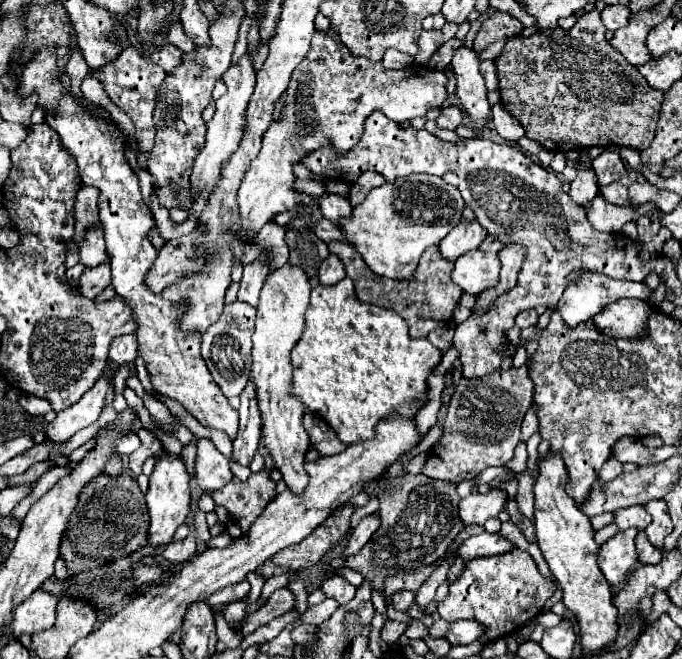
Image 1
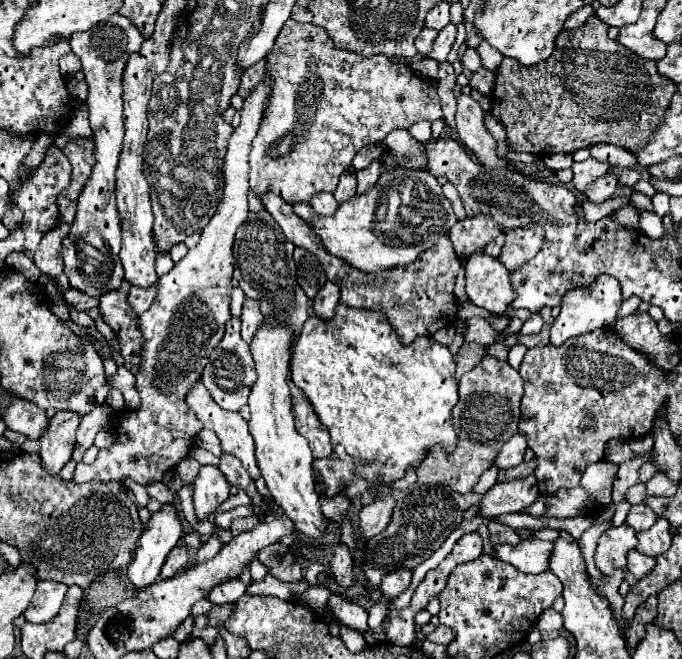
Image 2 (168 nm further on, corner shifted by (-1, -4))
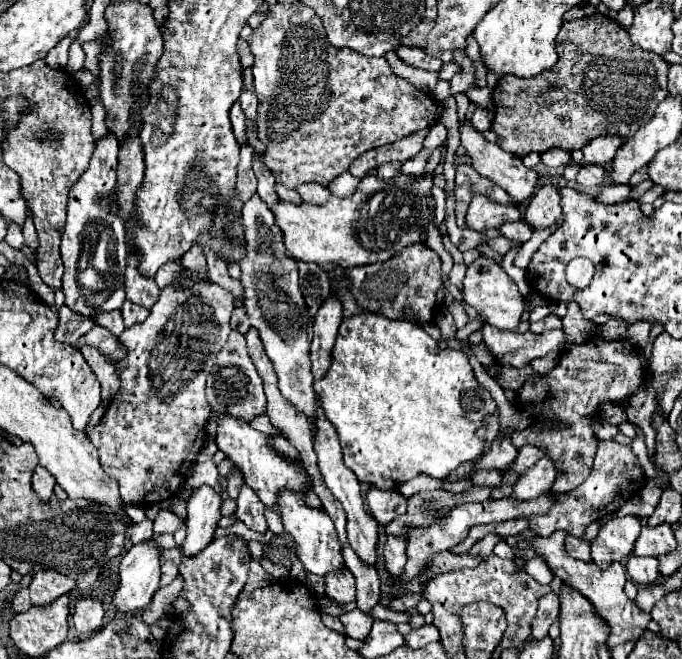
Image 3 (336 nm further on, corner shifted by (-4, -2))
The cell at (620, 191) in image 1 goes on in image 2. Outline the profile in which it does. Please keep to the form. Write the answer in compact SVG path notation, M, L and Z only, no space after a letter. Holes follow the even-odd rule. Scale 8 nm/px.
M607 172L605 176L597 178L595 182L591 182L591 184L587 186L587 198L589 198L591 202L599 204L599 202L605 202L607 198L611 198L611 196L615 194L615 190L617 190L617 180L611 178L611 176L613 176L613 172Z

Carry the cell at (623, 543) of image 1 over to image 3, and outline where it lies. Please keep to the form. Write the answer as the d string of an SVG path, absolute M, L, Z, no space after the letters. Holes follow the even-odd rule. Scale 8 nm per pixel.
M636 516L612 518L606 522L598 536L592 540L592 560L606 570L612 562L624 562L634 548L640 534L640 522Z

